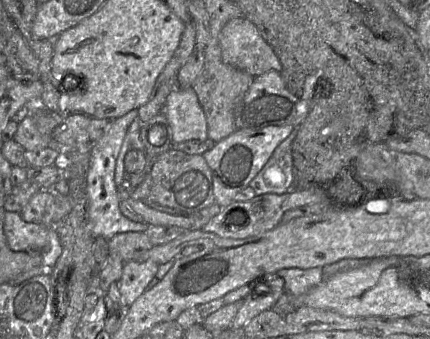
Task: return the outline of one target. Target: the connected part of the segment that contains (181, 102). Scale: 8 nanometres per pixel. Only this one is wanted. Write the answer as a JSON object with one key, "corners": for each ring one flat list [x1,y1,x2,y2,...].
{"corners":[[175,87,167,97,164,113,175,144,208,138,207,121,193,87]]}

